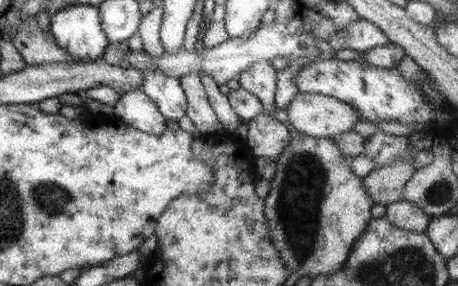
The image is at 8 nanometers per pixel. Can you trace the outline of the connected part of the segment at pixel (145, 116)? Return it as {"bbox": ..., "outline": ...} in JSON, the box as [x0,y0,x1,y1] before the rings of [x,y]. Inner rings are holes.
{"bbox":[114,89,167,135],"outline":[[[140,89],[128,92],[125,98],[116,102],[114,108],[117,120],[140,131],[158,135],[167,128],[164,115]]]}

